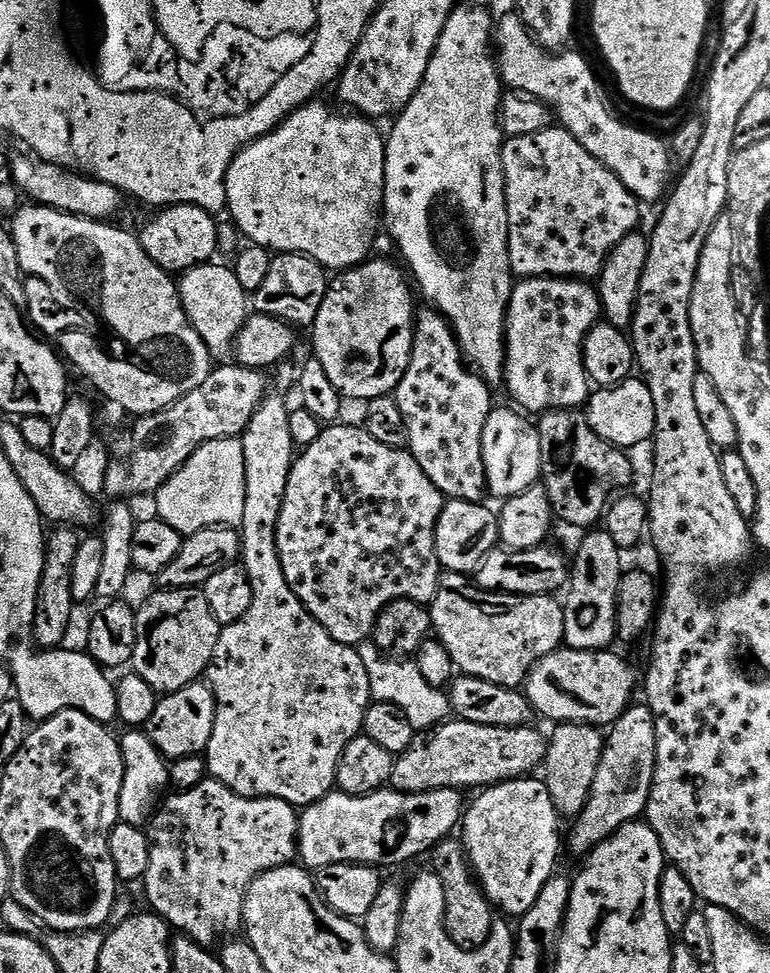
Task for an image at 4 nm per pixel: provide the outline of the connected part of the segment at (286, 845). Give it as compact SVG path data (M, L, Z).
M205 778L198 786L194 786L194 790L186 790L185 792L176 792L175 794L172 794L172 797L165 799L163 801L162 807L155 813L155 815L152 816L150 821L150 839L148 841L148 849L150 850L150 862L148 863L148 869L146 870L146 874L144 875L143 881L142 881L142 887L144 887L144 892L146 895L148 895L148 904L153 913L159 914L163 919L167 920L169 925L173 929L176 928L178 931L177 933L183 934L185 937L188 937L191 940L195 940L198 944L201 944L203 946L212 946L212 943L215 942L216 939L219 938L219 936L228 936L231 937L233 934L231 932L241 931L241 929L244 928L244 898L248 895L248 888L251 884L254 883L254 881L257 880L257 878L262 875L263 872L268 872L271 870L271 868L283 868L285 864L293 863L297 859L298 856L298 843L297 843L297 836L299 834L299 824L300 821L298 819L298 812L293 805L287 804L286 802L282 802L281 800L275 800L275 798L266 798L265 796L262 797L260 800L251 800L250 798L246 798L245 796L236 796L234 794L234 790L230 790L226 786L222 786L218 781L211 779L211 778Z

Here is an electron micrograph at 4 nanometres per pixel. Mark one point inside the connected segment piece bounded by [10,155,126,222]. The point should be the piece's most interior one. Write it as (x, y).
(49, 185)

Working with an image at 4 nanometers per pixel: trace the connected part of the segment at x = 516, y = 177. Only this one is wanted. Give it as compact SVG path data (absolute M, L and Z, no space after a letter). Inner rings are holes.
M553 126L543 128L540 132L526 134L525 136L513 136L505 139L502 149L502 160L504 162L504 181L506 182L506 206L508 207L508 257L512 263L512 271L517 277L527 278L529 276L563 276L565 278L596 278L603 273L604 263L608 260L613 250L630 233L637 231L640 224L641 201L637 200L635 194L626 190L622 181L614 175L594 154L587 152L572 135L565 132L563 127Z

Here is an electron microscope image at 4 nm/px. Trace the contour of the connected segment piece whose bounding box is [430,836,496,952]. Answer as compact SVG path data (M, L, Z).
M454 836L443 839L431 849L431 856L431 869L443 882L444 928L456 946L467 952L474 952L486 944L492 929L495 928L496 918L492 914L494 910L491 901L485 895L475 873L472 871L461 839Z

